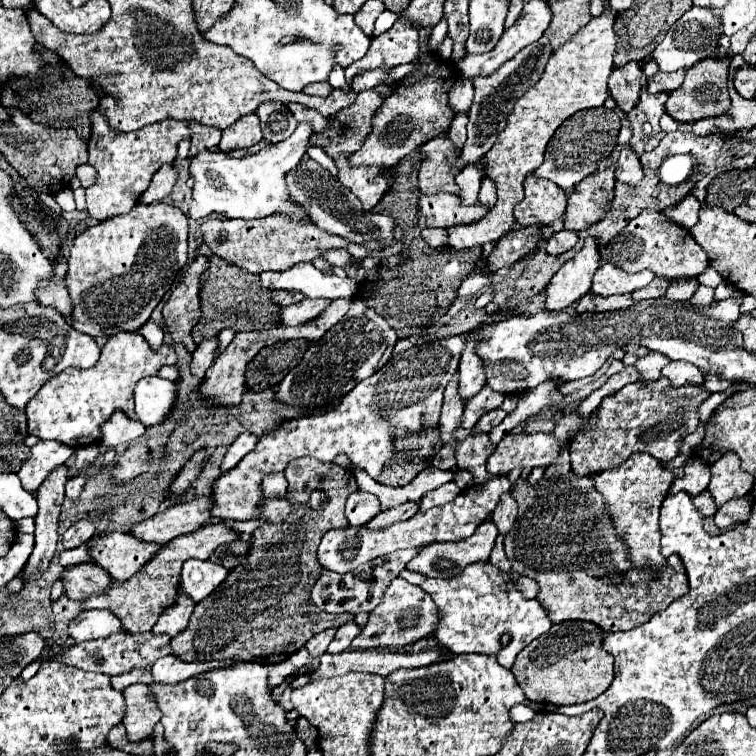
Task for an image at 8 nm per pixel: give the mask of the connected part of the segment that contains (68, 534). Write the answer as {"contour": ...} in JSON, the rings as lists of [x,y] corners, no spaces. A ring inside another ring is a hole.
{"contour":[[[79,519],[75,521],[63,535],[63,547],[65,549],[73,549],[79,547],[83,543],[87,543],[91,539],[91,535],[95,533],[95,525],[89,519]]]}

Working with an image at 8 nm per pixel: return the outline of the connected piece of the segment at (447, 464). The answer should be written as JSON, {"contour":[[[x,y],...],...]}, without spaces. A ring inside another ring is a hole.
{"contour":[[[444,445],[431,460],[431,464],[437,469],[453,469],[455,467],[455,450],[449,445]]]}

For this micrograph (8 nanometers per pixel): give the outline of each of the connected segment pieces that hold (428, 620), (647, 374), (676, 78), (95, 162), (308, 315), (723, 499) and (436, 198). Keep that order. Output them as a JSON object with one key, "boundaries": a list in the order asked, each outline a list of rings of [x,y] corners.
{"boundaries":[[[[397,577],[387,591],[383,593],[381,603],[369,613],[367,625],[361,629],[361,633],[353,639],[353,649],[391,649],[397,651],[409,643],[415,643],[419,639],[425,639],[435,633],[435,623],[439,623],[439,611],[435,611],[433,599],[417,585],[407,583],[405,579]]],[[[649,353],[645,355],[643,359],[639,359],[635,363],[635,367],[639,369],[641,373],[641,379],[639,381],[657,381],[661,377],[661,369],[669,363],[669,359],[665,355],[659,355],[659,353]]],[[[679,69],[679,71],[675,71],[675,73],[657,71],[657,73],[649,79],[649,83],[647,83],[647,91],[649,91],[649,93],[661,93],[661,91],[671,93],[671,91],[675,91],[677,87],[683,85],[683,75],[685,75],[683,69]]],[[[99,109],[91,111],[91,137],[89,137],[89,165],[93,165],[99,173],[97,183],[91,185],[87,193],[87,213],[97,219],[105,221],[109,217],[129,213],[137,201],[139,195],[149,187],[151,177],[155,171],[165,165],[173,163],[177,157],[177,143],[183,137],[189,137],[191,131],[185,127],[183,121],[173,121],[173,119],[163,119],[159,123],[151,123],[139,131],[123,133],[115,131],[109,123],[107,117],[101,115]]],[[[303,299],[295,305],[287,305],[281,307],[279,317],[283,325],[299,325],[299,323],[307,323],[311,319],[315,319],[331,301],[329,299]]],[[[731,451],[725,453],[719,461],[715,461],[711,465],[709,491],[711,491],[717,507],[721,507],[723,503],[727,503],[733,497],[747,495],[753,489],[753,483],[755,483],[755,477],[741,469],[739,457]]],[[[419,193],[417,209],[425,217],[427,227],[451,227],[459,223],[473,223],[487,215],[487,209],[477,203],[471,207],[465,207],[457,195],[451,193],[435,193],[435,195],[423,195]]]]}

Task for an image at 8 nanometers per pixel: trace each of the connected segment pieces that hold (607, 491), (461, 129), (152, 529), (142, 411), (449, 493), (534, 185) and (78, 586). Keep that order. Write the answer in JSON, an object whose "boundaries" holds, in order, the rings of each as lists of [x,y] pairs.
{"boundaries":[[[[633,453],[617,469],[595,475],[595,489],[605,497],[615,531],[629,543],[629,559],[639,569],[647,563],[651,563],[653,569],[663,569],[665,565],[665,557],[659,551],[659,507],[673,481],[675,473],[661,469],[661,463],[649,453]]],[[[459,113],[453,121],[451,121],[451,127],[449,127],[449,137],[455,145],[463,147],[465,145],[465,139],[467,139],[467,121],[469,121],[469,115],[467,113]]],[[[199,497],[187,503],[179,503],[179,505],[167,507],[165,511],[155,513],[147,521],[133,525],[129,533],[139,541],[165,545],[179,535],[187,535],[203,527],[211,519],[211,507],[213,507],[211,497],[207,499]]],[[[145,377],[135,387],[135,413],[145,425],[163,423],[175,409],[177,385],[163,377]]],[[[449,482],[441,487],[427,492],[419,502],[419,511],[426,511],[435,506],[441,506],[452,501],[461,490],[454,482]]],[[[527,175],[523,181],[525,197],[515,207],[515,221],[521,227],[529,225],[551,225],[565,213],[567,195],[555,183]]],[[[81,563],[65,569],[61,581],[69,599],[85,601],[87,597],[103,593],[109,587],[111,577],[107,571],[103,571],[103,567],[97,567],[95,563]]]]}

